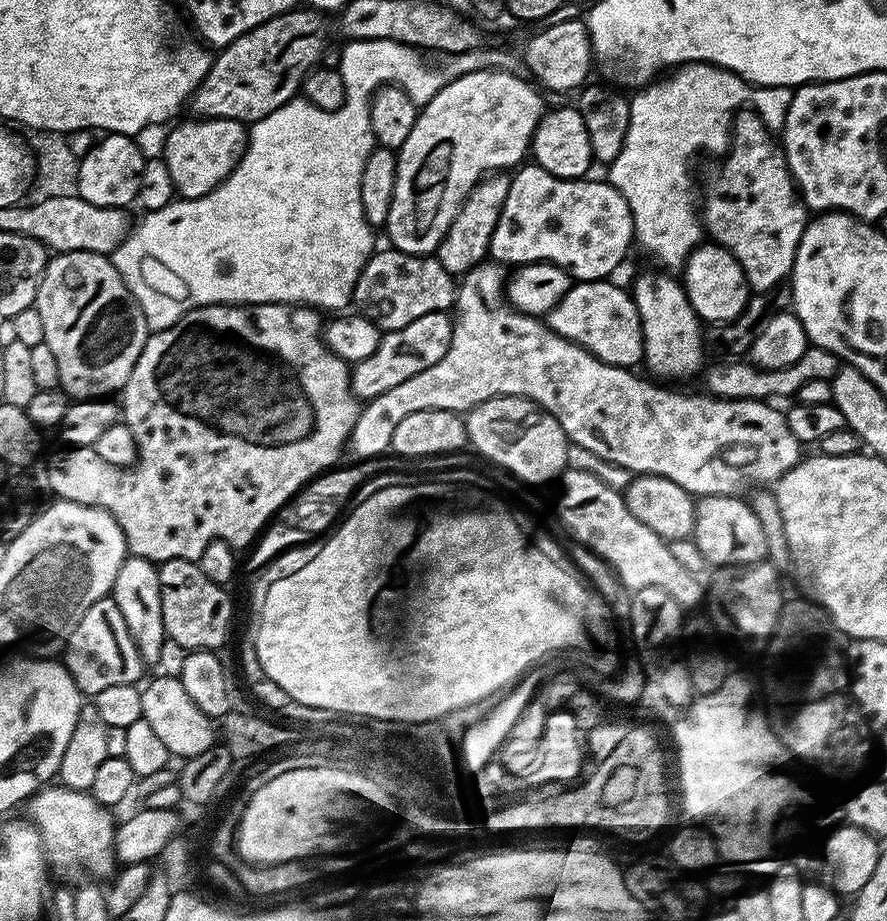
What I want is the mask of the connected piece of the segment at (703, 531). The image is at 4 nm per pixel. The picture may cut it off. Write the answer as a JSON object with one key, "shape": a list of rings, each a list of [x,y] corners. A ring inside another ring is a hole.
{"shape":[[[702,496],[695,501],[696,525],[691,539],[712,566],[757,564],[767,554],[762,523],[755,517],[747,499],[740,496]]]}

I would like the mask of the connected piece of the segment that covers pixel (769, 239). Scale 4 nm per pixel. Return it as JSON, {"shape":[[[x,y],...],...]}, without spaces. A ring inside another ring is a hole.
{"shape":[[[740,110],[736,113],[736,119],[732,125],[732,142],[723,157],[724,160],[716,168],[716,173],[708,180],[708,189],[702,192],[702,223],[706,229],[707,235],[711,237],[720,247],[725,248],[730,254],[734,254],[734,258],[744,267],[744,273],[748,279],[749,289],[756,294],[768,294],[777,286],[783,285],[789,279],[792,267],[794,266],[794,258],[798,250],[798,242],[802,238],[804,228],[810,219],[809,209],[805,208],[803,199],[798,198],[798,185],[793,177],[792,171],[788,169],[788,159],[784,157],[784,150],[781,141],[777,139],[773,133],[768,131],[766,125],[762,122],[762,118],[757,116],[751,110]]]}

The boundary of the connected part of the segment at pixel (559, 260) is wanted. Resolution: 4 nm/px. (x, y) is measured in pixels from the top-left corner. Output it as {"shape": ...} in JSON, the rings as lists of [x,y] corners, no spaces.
{"shape":[[[535,162],[517,167],[488,247],[491,259],[505,266],[550,262],[569,272],[576,282],[609,279],[611,272],[627,258],[628,247],[633,247],[634,222],[630,206],[626,206],[626,198],[622,198],[620,191],[603,179],[592,179],[558,178]]]}

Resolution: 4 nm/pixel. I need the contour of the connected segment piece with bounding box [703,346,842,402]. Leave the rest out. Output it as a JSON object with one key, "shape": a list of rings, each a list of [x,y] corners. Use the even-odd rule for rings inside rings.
{"shape":[[[810,346],[802,354],[802,358],[798,358],[798,362],[794,362],[785,368],[758,368],[751,362],[728,362],[725,368],[709,367],[703,373],[704,384],[709,393],[717,398],[725,400],[762,400],[771,401],[771,396],[789,396],[795,397],[798,390],[802,390],[802,386],[806,386],[806,382],[822,382],[823,380],[833,380],[836,373],[840,371],[842,362],[830,350]]]}

